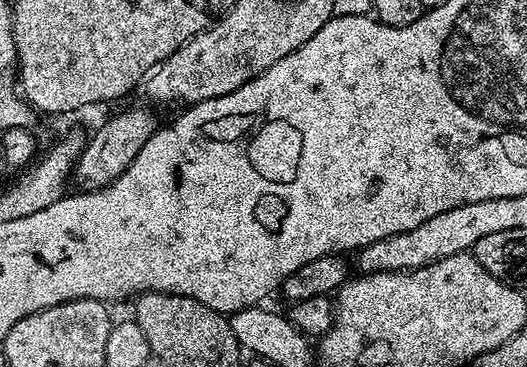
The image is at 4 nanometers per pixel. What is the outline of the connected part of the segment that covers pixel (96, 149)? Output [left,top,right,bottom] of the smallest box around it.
[74,107,158,191]

